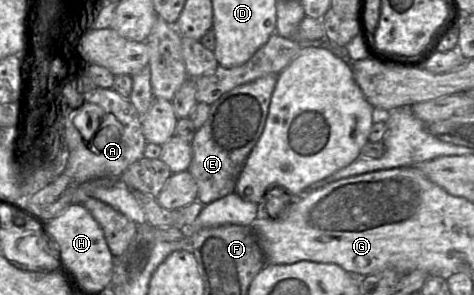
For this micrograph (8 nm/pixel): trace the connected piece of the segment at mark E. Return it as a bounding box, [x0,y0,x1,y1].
[188,74,277,205]

